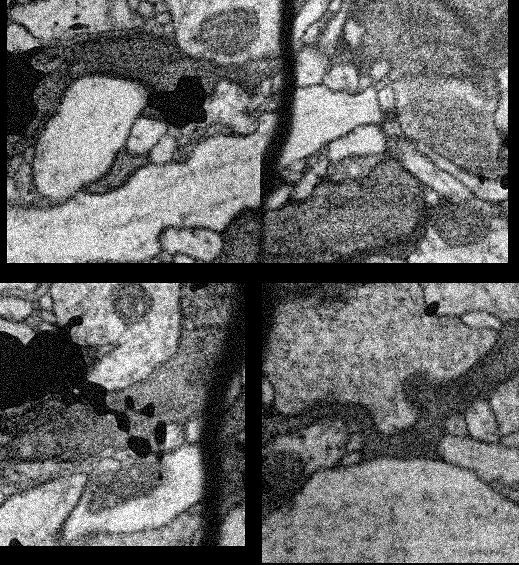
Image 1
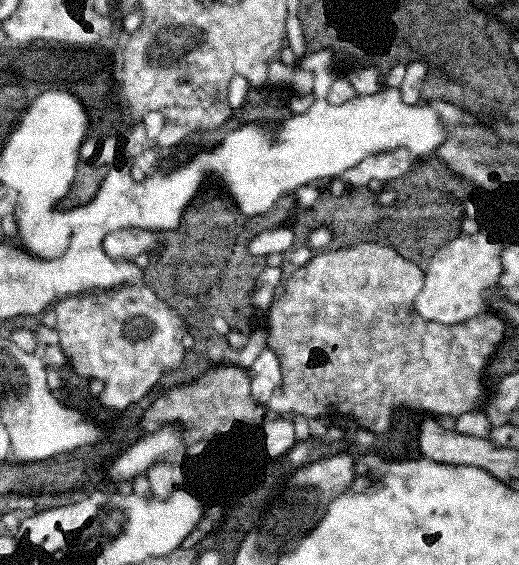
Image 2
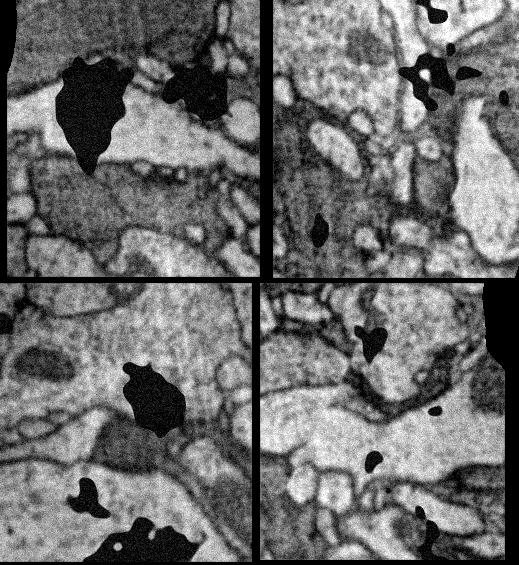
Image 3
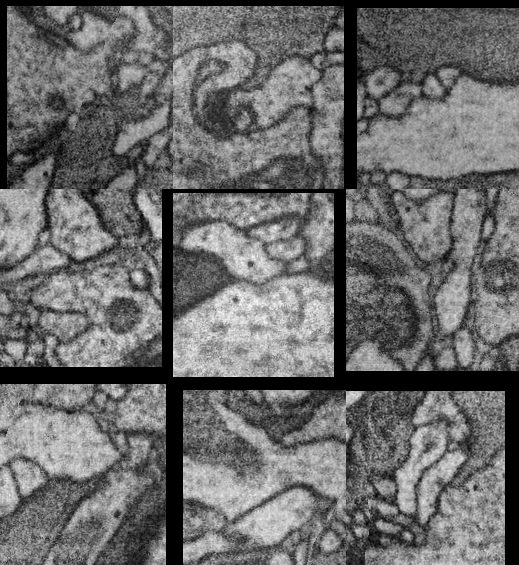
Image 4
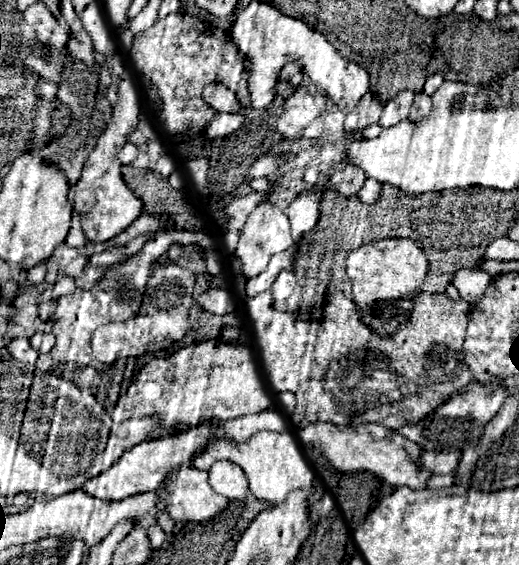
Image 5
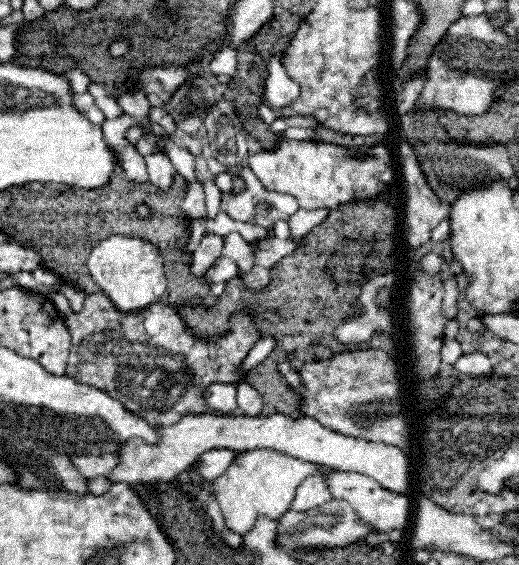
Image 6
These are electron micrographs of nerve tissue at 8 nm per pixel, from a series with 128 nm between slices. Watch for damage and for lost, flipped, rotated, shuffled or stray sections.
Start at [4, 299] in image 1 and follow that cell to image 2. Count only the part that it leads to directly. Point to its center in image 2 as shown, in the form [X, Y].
[23, 338]

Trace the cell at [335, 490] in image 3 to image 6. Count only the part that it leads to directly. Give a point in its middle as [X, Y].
[329, 527]

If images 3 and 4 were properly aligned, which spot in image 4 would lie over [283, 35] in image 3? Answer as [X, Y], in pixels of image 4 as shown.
[81, 71]

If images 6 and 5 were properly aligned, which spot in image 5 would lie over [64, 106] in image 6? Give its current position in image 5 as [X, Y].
[453, 110]

